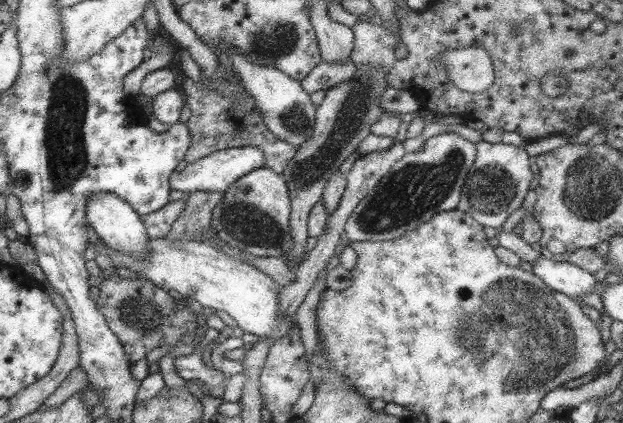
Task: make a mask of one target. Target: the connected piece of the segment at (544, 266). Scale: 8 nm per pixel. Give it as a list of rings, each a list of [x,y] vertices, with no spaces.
[[[540,256],[527,267],[540,277],[540,280],[556,289],[556,292],[564,293],[574,300],[599,288],[599,282],[594,278],[594,274],[582,270],[569,260],[558,262]]]

